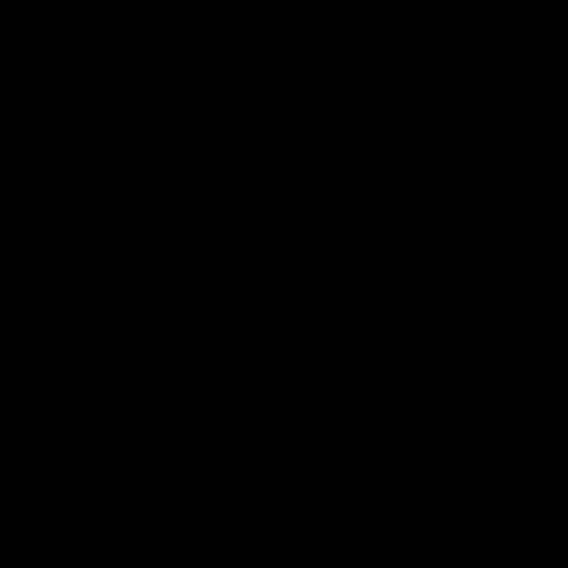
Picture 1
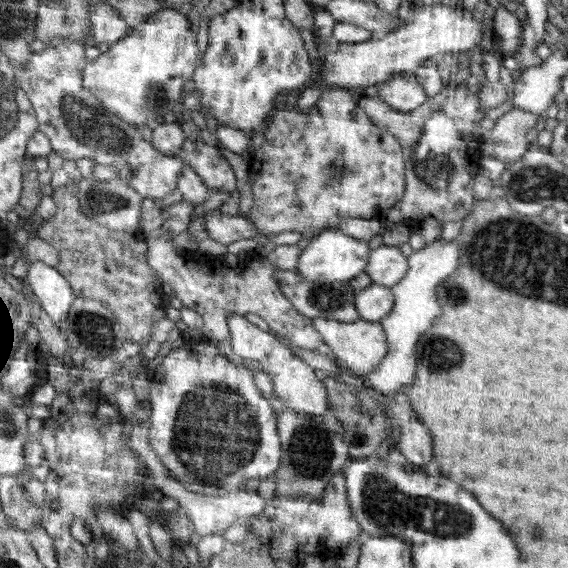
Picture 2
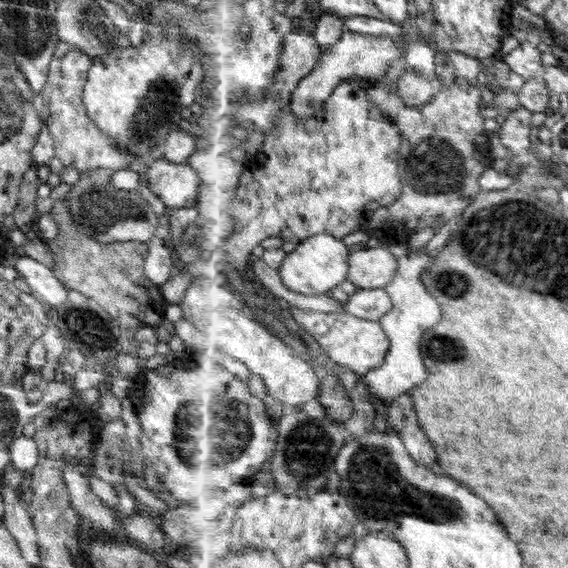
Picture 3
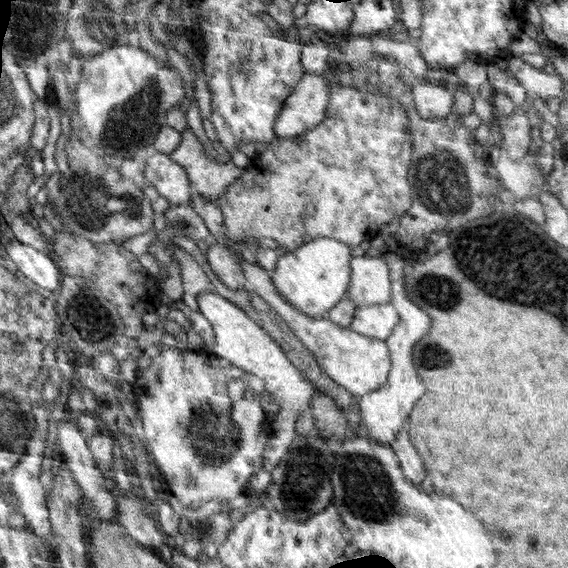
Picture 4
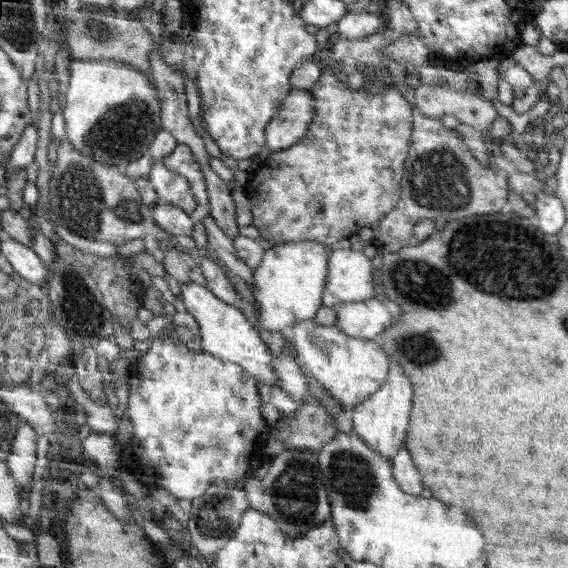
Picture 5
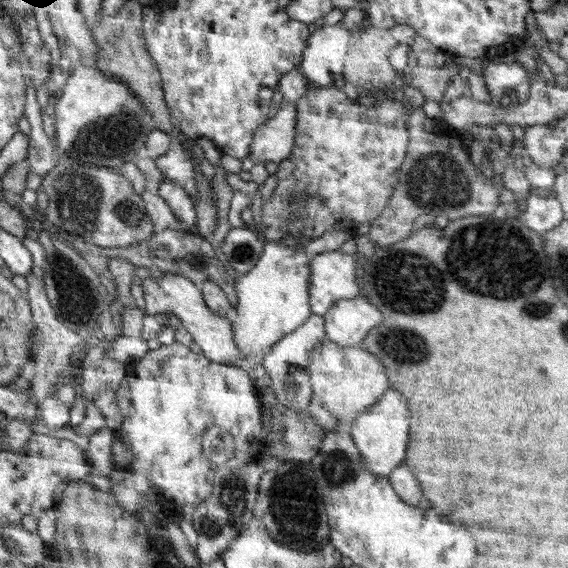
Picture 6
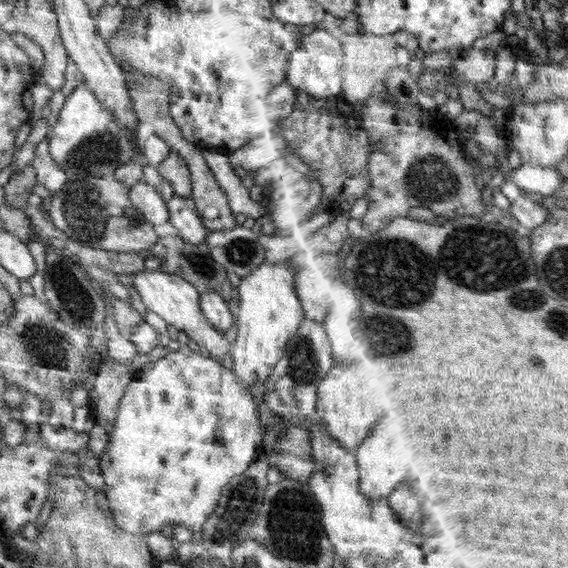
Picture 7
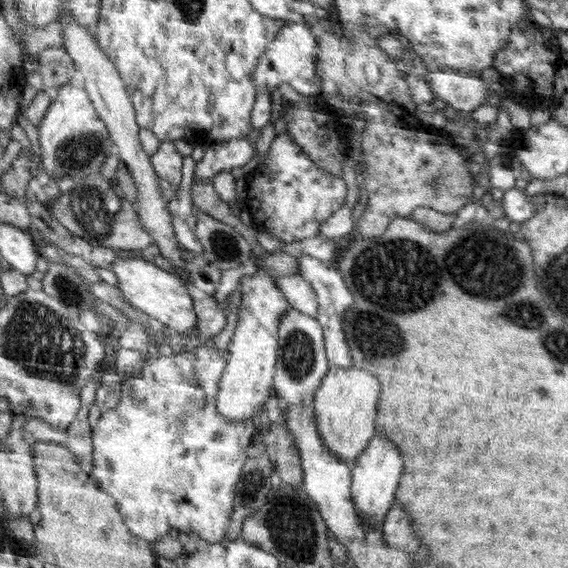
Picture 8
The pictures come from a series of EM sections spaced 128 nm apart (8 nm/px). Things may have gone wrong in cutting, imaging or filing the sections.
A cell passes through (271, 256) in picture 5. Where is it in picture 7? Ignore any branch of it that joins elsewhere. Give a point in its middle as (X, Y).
(270, 310)

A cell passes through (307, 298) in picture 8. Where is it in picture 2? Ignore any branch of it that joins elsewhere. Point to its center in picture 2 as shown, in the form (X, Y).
(387, 266)

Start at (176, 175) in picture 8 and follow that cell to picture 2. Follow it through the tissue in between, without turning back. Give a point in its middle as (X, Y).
(206, 160)

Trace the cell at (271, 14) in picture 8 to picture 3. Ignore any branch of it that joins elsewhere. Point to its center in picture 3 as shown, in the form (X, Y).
(347, 0)

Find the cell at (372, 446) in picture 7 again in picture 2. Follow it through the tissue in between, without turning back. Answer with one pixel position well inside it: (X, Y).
(416, 307)

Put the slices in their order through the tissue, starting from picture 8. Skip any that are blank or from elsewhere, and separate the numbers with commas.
8, 7, 6, 5, 4, 3, 2

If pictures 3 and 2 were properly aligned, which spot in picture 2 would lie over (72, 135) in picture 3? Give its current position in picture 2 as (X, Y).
(65, 128)

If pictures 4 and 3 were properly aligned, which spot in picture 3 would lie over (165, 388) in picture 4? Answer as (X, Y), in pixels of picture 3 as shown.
(156, 393)

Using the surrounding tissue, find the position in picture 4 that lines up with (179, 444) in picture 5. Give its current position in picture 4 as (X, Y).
(182, 448)

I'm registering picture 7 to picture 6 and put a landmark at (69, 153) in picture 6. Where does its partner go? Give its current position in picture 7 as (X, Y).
(76, 160)

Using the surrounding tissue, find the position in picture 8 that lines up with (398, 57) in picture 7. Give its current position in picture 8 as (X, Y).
(392, 60)

